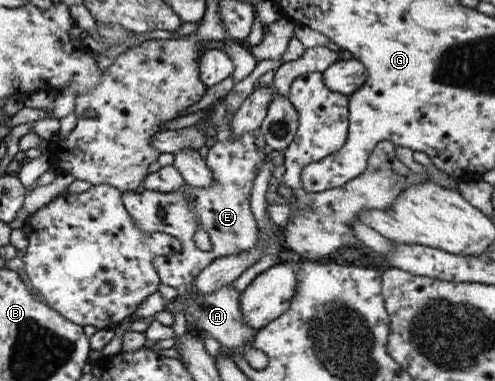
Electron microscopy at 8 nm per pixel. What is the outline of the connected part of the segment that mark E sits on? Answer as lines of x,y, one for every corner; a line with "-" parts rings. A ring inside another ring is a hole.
221,100
209,107
206,119
201,122
209,133
209,143
203,156
206,167
212,171
214,177
214,182
210,182
208,188
195,188
184,184
180,190
174,192
160,193
153,190
141,193
133,190
122,192
124,210
136,227
151,233
166,233
180,241
180,252
152,258
152,265
159,281
176,290
184,284
189,284
212,260
248,252
258,242
259,232
250,212
249,197
256,176
254,170
264,159
266,150
251,132
244,132
242,136
234,138
234,132
230,130
230,118
224,120
224,115
226,106
-
196,221
208,234
211,246
208,250
200,250
194,244
194,231
198,225

